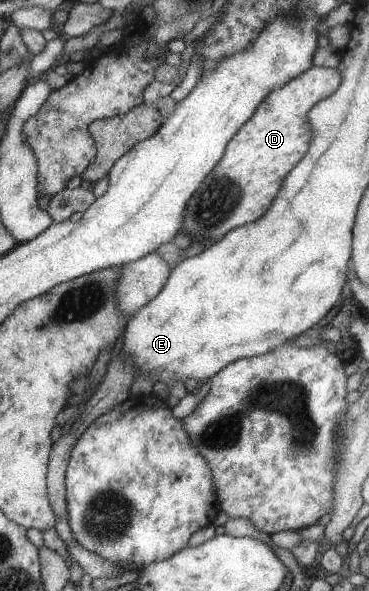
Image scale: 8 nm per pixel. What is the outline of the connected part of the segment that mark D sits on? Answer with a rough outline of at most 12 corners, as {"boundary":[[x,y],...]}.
{"boundary":[[312,64],[269,92],[194,192],[210,244],[262,216],[338,88]]}

